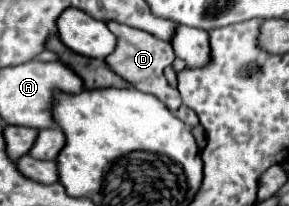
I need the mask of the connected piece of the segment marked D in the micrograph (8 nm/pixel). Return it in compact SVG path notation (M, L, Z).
M108 22L106 26L116 36L116 48L114 48L114 52L110 56L106 56L106 64L110 64L110 70L116 72L118 76L122 76L132 88L158 96L158 100L162 100L168 106L170 112L176 112L182 106L180 92L174 90L164 78L164 68L170 66L174 62L174 58L176 58L172 46L168 42L144 32L144 30L138 30L138 28L126 26L126 24Z

